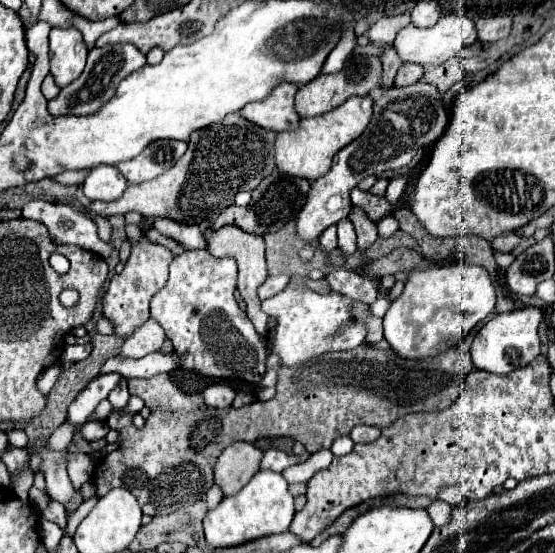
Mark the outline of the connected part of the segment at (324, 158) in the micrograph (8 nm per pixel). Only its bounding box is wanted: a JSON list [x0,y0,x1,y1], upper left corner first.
[274,95,372,181]

